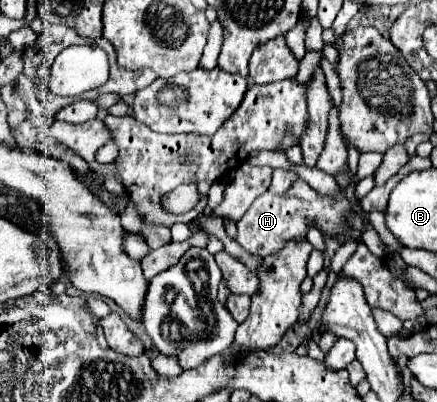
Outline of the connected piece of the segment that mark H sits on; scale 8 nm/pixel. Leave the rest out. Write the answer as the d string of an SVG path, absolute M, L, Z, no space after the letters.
M337 176L337 182L341 186L341 194L337 198L327 198L327 196L317 194L305 180L295 180L285 198L281 198L277 194L261 194L251 204L251 208L245 212L245 216L237 222L239 244L249 254L267 256L267 254L273 254L279 248L283 248L287 240L303 238L305 230L307 230L307 222L313 222L321 232L327 232L327 234L341 232L345 228L347 214L353 208L349 204L349 200L343 196L343 188L347 186L347 178Z

